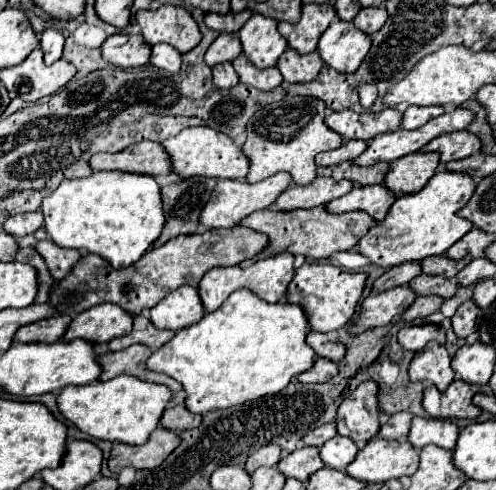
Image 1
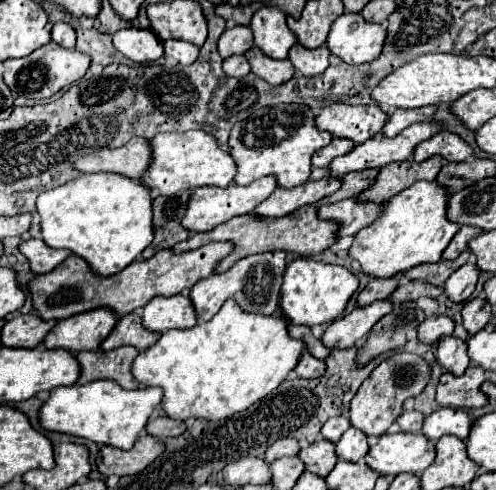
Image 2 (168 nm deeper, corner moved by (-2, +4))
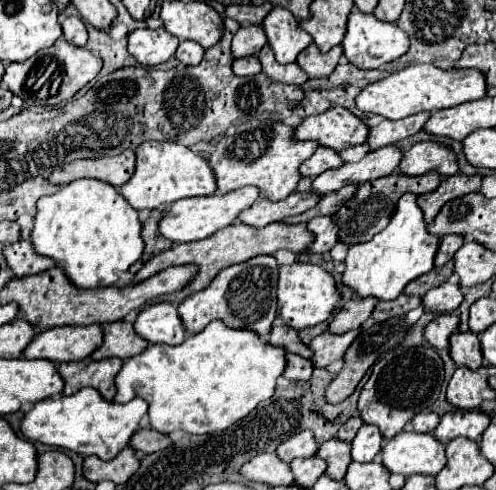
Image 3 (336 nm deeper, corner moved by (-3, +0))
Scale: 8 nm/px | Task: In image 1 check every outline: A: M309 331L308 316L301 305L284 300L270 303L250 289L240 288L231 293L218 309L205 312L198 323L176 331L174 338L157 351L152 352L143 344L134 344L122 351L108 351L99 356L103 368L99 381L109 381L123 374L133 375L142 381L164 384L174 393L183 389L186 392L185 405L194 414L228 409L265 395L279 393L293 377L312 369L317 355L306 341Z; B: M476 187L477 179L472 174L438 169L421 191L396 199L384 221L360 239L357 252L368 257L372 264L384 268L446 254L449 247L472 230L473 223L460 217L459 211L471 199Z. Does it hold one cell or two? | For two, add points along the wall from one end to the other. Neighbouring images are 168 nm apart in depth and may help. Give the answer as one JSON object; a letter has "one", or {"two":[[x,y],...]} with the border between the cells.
{"A":{"two":[[153,352],[145,361],[145,364],[152,370],[161,371],[171,376],[183,388]]},"B":"one"}

